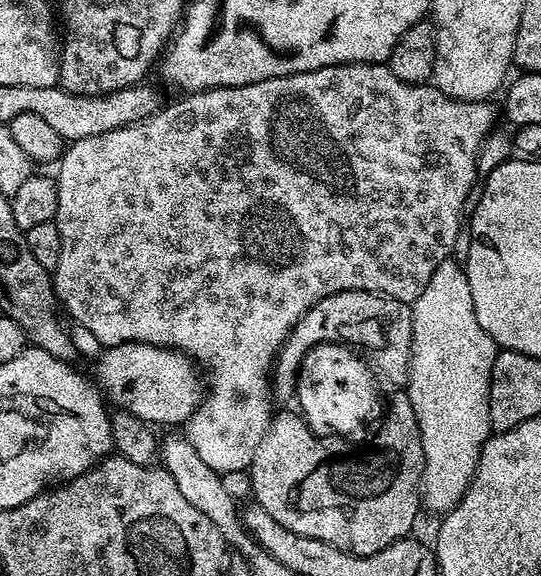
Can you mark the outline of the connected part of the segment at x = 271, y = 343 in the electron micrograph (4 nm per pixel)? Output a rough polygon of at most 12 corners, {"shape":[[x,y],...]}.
{"shape":[[334,64],[57,161],[55,294],[250,469],[339,292],[412,305],[494,103]]}

